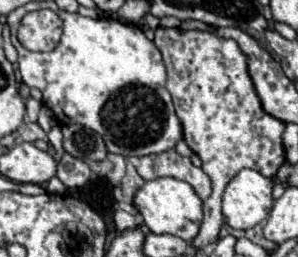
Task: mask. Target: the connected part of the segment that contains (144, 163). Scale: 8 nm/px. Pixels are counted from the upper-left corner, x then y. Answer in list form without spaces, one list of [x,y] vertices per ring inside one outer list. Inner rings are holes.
[[[166,150],[162,154],[142,156],[140,164],[138,164],[138,174],[144,180],[156,180],[156,178],[162,178],[162,176],[184,180],[196,190],[196,194],[202,200],[206,200],[212,192],[210,178],[202,172],[202,168],[196,168],[190,162],[190,158],[176,154],[176,150]]]

